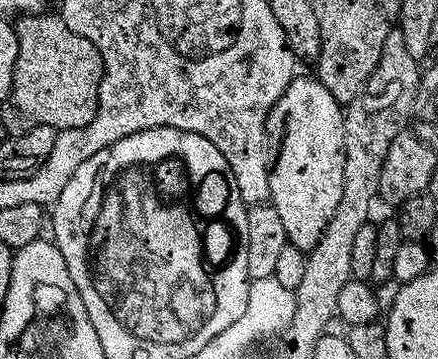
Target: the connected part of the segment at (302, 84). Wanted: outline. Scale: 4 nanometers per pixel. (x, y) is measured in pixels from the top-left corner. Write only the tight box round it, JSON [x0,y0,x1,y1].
[265,76,345,252]

